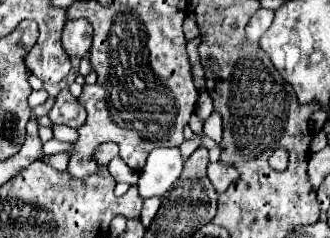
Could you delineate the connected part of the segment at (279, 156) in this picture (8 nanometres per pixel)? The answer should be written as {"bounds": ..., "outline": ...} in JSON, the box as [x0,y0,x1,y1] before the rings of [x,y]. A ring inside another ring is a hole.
{"bounds":[270,147,288,171],"outline":[[[284,147],[276,149],[276,151],[270,155],[270,159],[274,159],[274,171],[284,171],[284,169],[288,167],[288,153],[286,153]]]}

